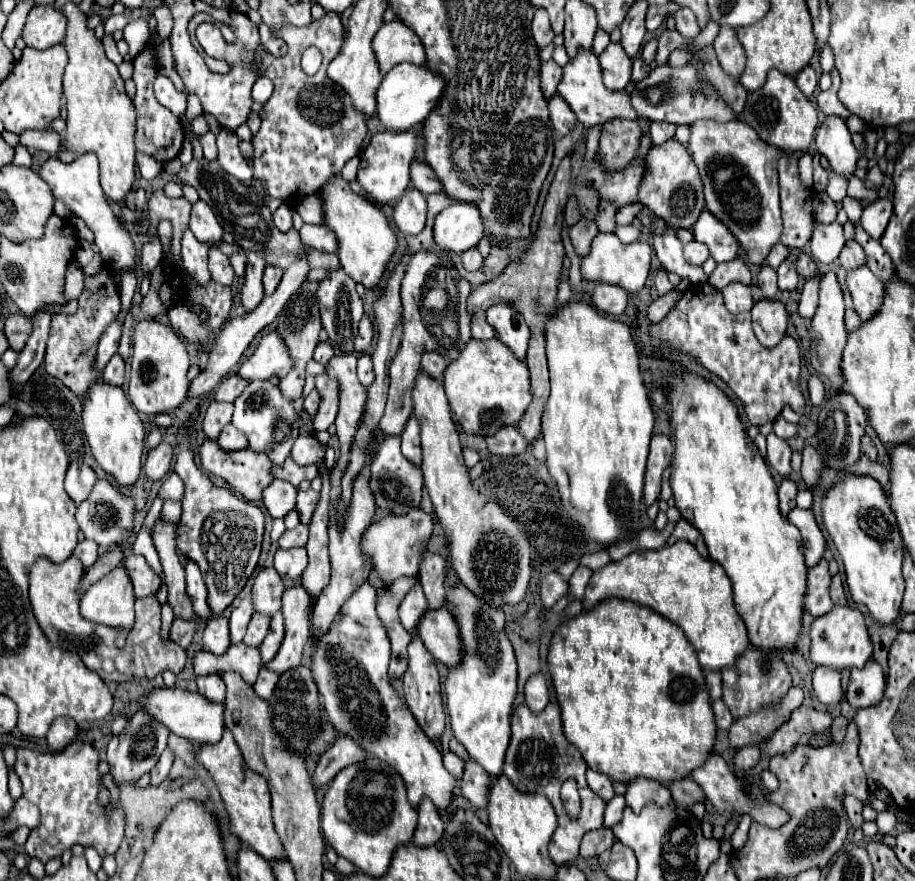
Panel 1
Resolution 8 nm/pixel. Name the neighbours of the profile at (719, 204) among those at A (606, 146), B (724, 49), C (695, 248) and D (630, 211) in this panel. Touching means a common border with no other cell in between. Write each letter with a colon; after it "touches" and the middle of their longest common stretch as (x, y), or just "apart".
A: apart
B: apart
C: apart
D: apart

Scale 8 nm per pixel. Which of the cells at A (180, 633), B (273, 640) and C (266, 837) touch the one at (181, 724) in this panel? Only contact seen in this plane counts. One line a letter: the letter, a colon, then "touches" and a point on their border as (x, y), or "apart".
A: apart
B: apart
C: touches (214, 742)

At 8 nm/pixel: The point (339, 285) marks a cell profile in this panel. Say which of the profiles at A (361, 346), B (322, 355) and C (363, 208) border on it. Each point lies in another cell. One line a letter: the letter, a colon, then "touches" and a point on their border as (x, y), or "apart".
A: touches (357, 333)
B: touches (332, 346)
C: touches (348, 275)

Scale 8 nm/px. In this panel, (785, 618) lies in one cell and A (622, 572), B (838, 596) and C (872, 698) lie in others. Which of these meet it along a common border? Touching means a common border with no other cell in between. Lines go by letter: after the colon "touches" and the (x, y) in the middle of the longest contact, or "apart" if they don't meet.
A: touches (732, 598)
B: apart
C: apart

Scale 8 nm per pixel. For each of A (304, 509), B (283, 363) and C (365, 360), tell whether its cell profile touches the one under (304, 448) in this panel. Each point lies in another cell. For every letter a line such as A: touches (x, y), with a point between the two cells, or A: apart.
A: apart
B: apart
C: apart

